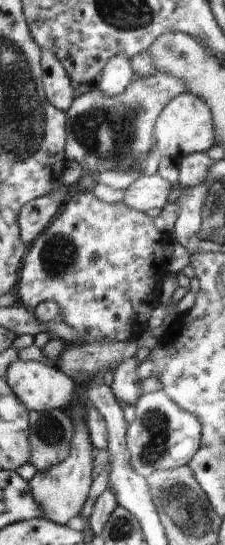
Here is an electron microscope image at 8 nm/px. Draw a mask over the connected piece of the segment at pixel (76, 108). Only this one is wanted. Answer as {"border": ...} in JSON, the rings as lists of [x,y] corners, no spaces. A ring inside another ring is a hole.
{"border":[[[157,73],[143,78],[136,76],[125,88],[122,94],[113,97],[105,95],[97,86],[89,86],[77,94],[73,105],[67,110],[67,129],[65,155],[68,161],[74,161],[81,166],[84,173],[91,172],[95,178],[107,171],[128,171],[138,169],[143,172],[147,154],[151,152],[154,144],[153,131],[157,117],[161,114],[166,104],[179,94],[187,93],[185,82],[169,76]]]}

